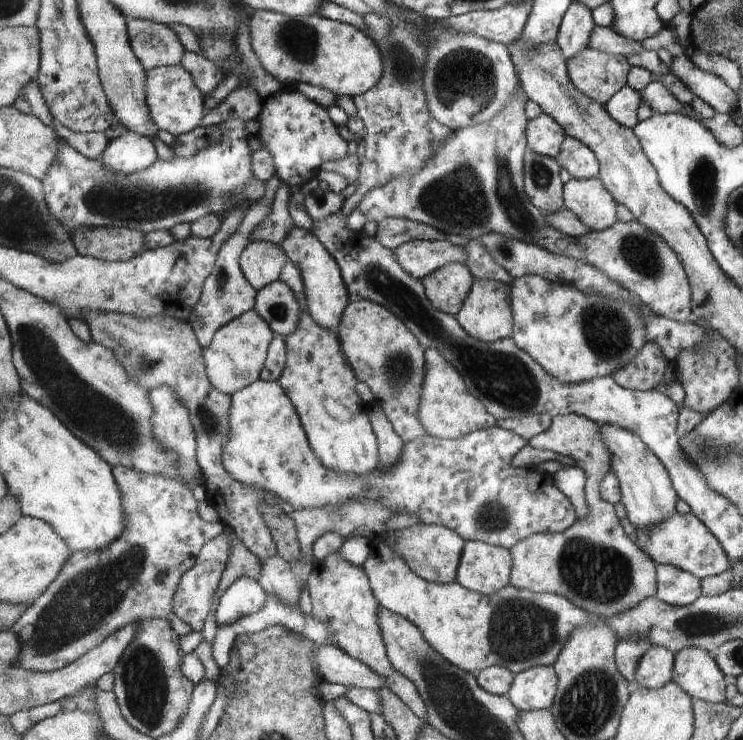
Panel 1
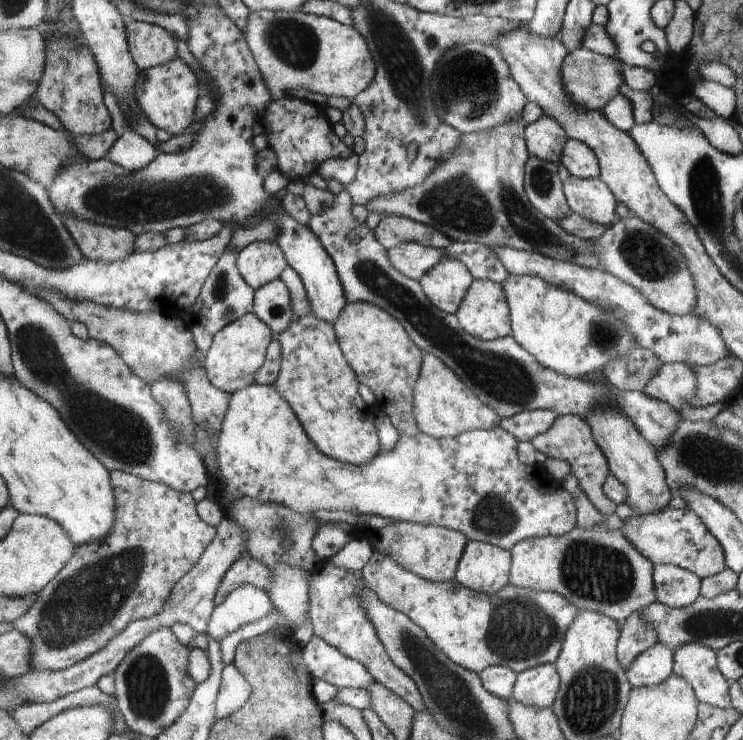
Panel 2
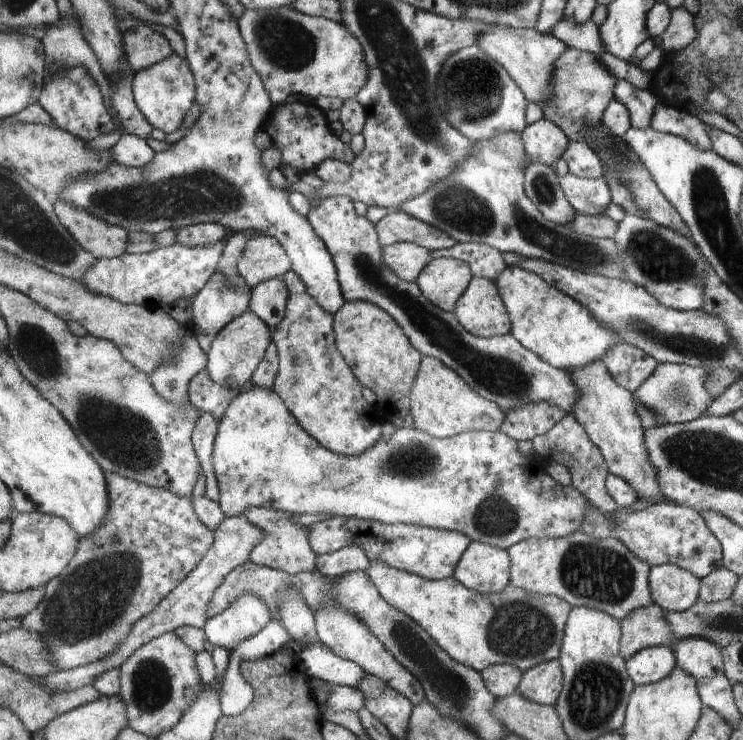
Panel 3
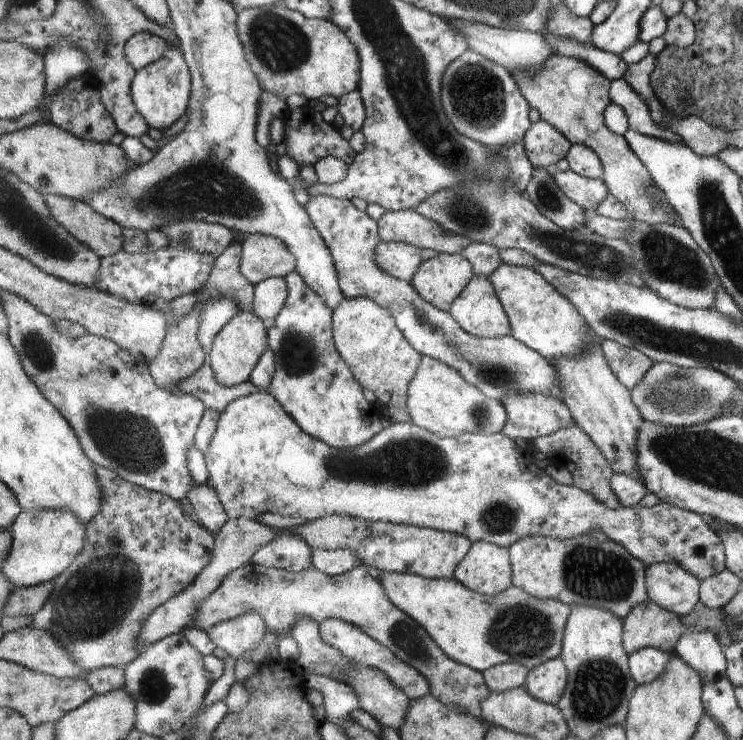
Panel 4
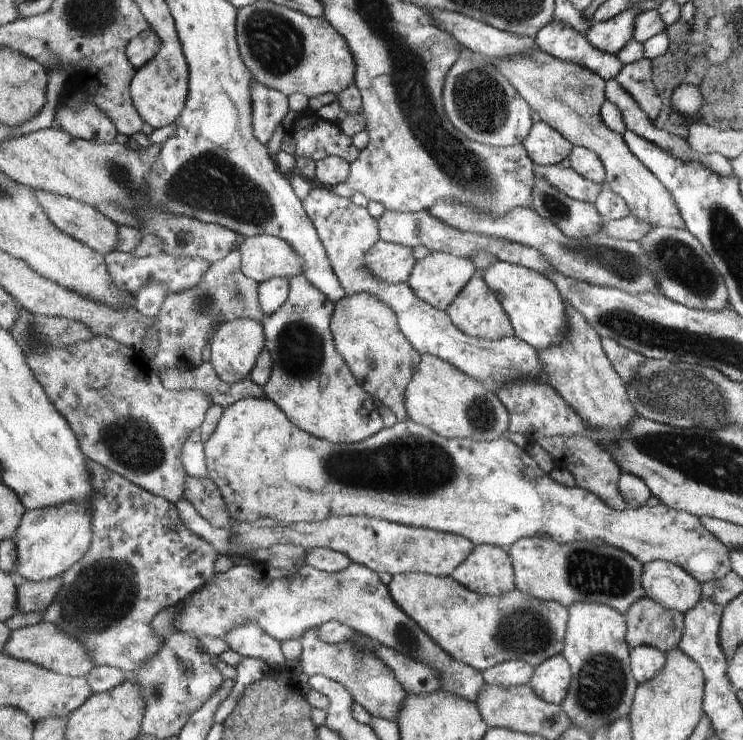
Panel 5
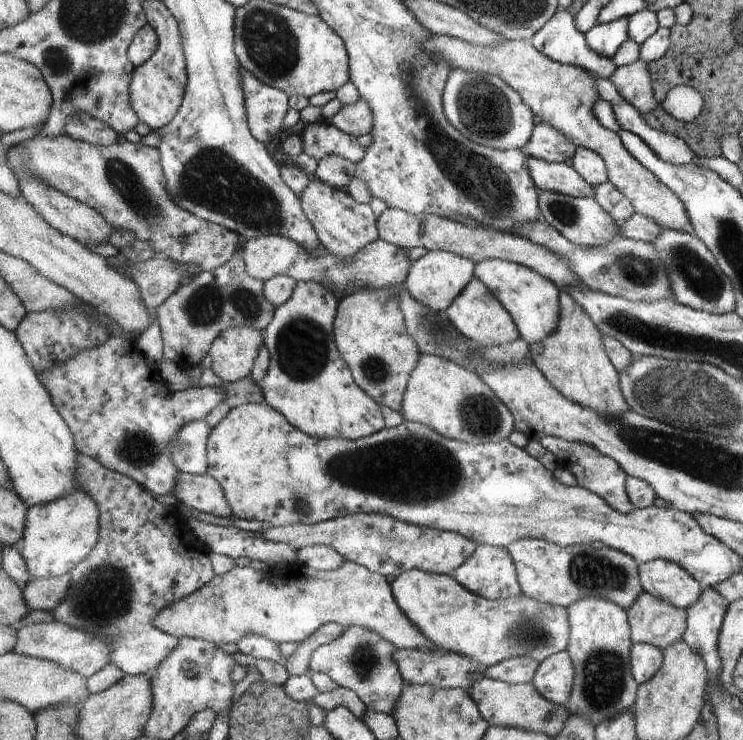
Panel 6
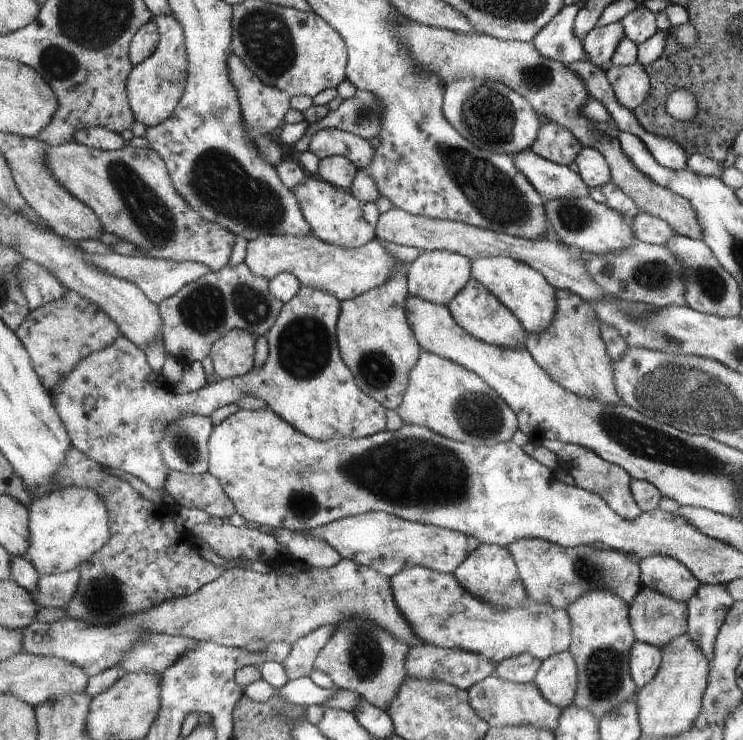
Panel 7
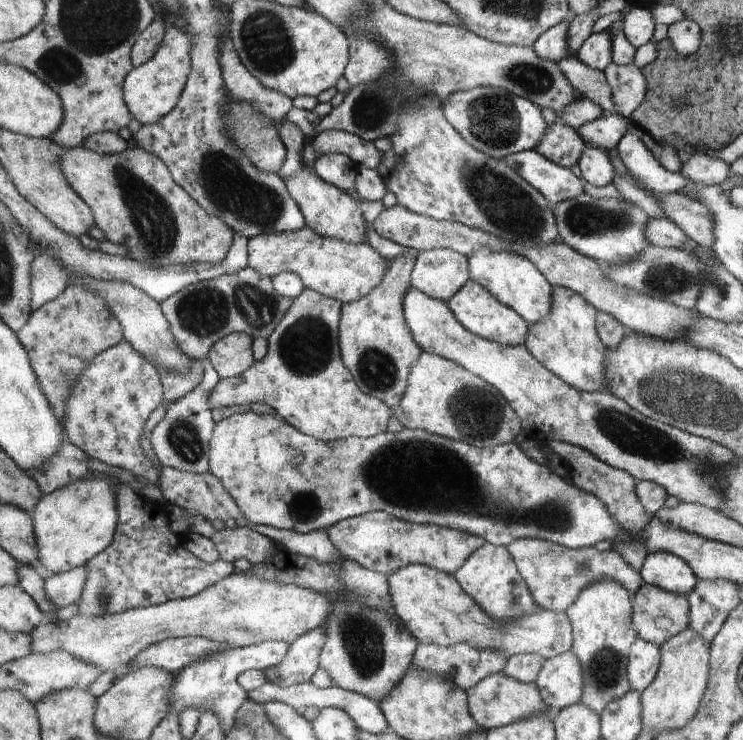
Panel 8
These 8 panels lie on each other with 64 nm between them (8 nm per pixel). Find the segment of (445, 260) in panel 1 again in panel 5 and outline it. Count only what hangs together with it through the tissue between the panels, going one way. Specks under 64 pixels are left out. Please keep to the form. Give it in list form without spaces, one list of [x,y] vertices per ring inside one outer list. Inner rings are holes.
[[[380,240],[369,250],[365,262],[379,280],[400,284],[409,282],[418,261],[415,249]]]

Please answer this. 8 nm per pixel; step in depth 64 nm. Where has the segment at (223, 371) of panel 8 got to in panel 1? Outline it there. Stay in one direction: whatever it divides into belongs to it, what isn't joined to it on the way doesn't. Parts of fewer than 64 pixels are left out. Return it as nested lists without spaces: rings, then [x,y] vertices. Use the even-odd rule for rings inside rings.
[[[253,309],[226,324],[214,336],[212,345],[204,350],[209,380],[217,390],[234,395],[237,391],[260,380],[261,371],[268,360],[268,348],[275,338],[272,327]]]

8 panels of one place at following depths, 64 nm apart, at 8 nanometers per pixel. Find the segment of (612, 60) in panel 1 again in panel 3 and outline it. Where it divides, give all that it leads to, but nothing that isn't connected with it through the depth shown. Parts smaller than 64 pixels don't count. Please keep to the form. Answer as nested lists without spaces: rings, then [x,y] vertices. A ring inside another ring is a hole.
[[[568,47],[554,62],[547,95],[541,100],[531,102],[540,107],[543,118],[560,126],[570,141],[587,143],[588,129],[599,129],[603,126],[604,112],[612,104],[618,80],[610,70],[597,61],[593,53]]]

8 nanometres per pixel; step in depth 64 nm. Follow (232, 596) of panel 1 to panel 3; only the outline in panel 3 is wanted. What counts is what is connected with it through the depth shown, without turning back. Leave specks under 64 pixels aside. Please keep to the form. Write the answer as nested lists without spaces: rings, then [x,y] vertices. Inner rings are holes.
[[[248,594],[235,601],[225,612],[211,617],[207,621],[204,632],[213,645],[223,647],[231,654],[231,651],[234,651],[242,642],[259,634],[259,631],[262,631],[272,620],[272,612],[267,604],[258,596]]]

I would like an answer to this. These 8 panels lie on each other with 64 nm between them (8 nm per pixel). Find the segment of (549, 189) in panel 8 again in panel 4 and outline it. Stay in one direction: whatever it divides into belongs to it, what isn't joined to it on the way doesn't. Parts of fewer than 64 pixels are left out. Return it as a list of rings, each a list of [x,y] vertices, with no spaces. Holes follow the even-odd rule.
[[[555,165],[546,168],[564,193],[573,199],[586,212],[596,210],[609,194],[607,183],[603,179],[590,179],[577,174],[570,168],[559,170]]]

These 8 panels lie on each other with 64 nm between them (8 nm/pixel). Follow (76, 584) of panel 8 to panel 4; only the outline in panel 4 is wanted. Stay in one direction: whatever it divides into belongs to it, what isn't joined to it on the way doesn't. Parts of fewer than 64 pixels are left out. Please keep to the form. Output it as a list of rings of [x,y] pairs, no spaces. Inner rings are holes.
[[[54,582],[30,586],[15,587],[10,596],[10,602],[4,613],[11,615],[36,615],[47,604],[54,591]]]

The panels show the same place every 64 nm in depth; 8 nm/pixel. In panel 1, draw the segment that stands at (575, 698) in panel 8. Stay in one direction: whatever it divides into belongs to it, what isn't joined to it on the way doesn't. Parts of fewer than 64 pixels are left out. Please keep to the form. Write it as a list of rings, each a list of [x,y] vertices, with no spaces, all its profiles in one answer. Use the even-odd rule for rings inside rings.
[[[543,665],[516,674],[508,696],[520,711],[550,709],[556,700],[560,678],[555,666]]]

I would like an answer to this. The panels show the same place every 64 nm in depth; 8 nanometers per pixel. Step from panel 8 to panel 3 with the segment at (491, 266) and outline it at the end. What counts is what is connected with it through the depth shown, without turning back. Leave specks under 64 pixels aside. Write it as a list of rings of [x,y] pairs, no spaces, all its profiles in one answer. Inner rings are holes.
[[[507,267],[496,280],[512,319],[512,335],[529,350],[558,369],[584,367],[604,360],[611,345],[621,343],[616,334],[597,322],[576,298],[548,283],[541,275],[521,267]]]

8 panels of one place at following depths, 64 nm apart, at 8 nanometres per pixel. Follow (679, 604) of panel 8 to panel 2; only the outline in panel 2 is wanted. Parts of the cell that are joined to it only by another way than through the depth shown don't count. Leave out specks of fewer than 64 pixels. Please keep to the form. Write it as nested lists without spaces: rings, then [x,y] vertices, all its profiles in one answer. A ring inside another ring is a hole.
[[[641,611],[632,613],[620,624],[621,636],[618,646],[618,658],[627,672],[629,663],[645,649],[658,642],[658,632],[646,621]]]

